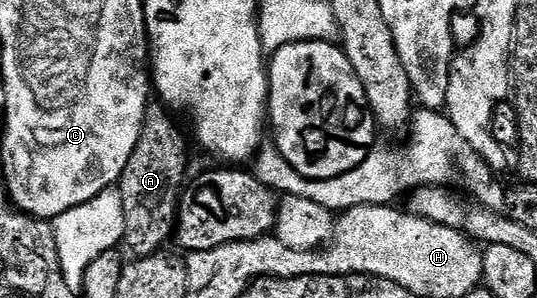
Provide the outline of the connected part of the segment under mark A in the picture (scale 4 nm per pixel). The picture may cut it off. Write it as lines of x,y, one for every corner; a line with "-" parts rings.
154,103
147,108
136,151
132,151
132,159
128,159
128,167
124,167
122,172
120,192
124,203
124,245
134,252
135,258
153,257
169,237
171,240
176,229
179,206
176,198
183,188
182,176
186,173
186,141
174,126
173,119
161,104

